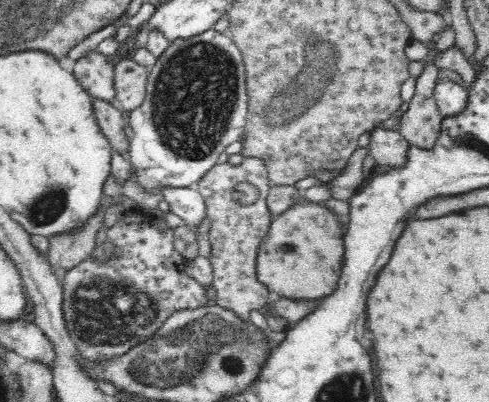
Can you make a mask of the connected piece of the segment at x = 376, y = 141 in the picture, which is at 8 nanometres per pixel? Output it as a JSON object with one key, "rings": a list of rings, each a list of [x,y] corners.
{"rings":[[[376,126],[368,134],[370,134],[370,142],[366,149],[374,157],[378,174],[382,174],[392,166],[404,164],[409,142],[399,130]]]}

